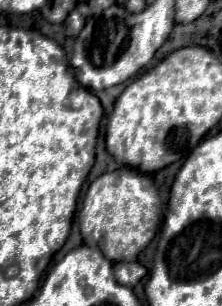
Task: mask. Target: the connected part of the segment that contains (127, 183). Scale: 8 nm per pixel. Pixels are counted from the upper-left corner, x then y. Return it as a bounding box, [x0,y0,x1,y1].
[80,168,160,262]

